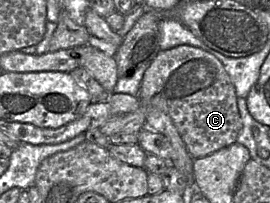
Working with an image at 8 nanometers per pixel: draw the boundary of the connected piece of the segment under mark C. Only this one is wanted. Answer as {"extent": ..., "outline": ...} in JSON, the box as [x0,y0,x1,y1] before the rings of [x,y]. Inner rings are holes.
{"extent":[99,45,242,159],"outline":[[[178,45],[160,51],[146,69],[138,94],[140,107],[130,113],[114,115],[99,130],[107,137],[124,133],[138,134],[146,127],[146,108],[154,107],[167,113],[177,128],[185,146],[193,159],[206,157],[217,150],[237,142],[242,129],[242,119],[238,109],[235,86],[222,62],[214,55],[191,45]]]}

